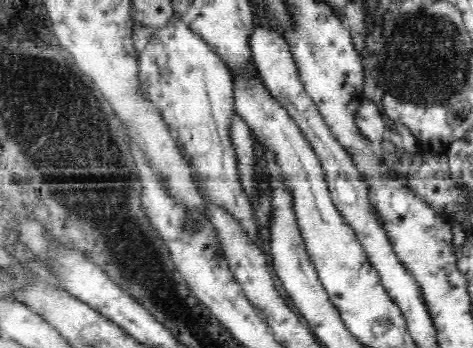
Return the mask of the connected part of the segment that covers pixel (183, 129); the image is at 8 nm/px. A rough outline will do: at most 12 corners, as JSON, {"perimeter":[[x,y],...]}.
{"perimeter":[[179,18],[139,51],[141,87],[213,204],[255,243],[229,135],[234,78]]}

